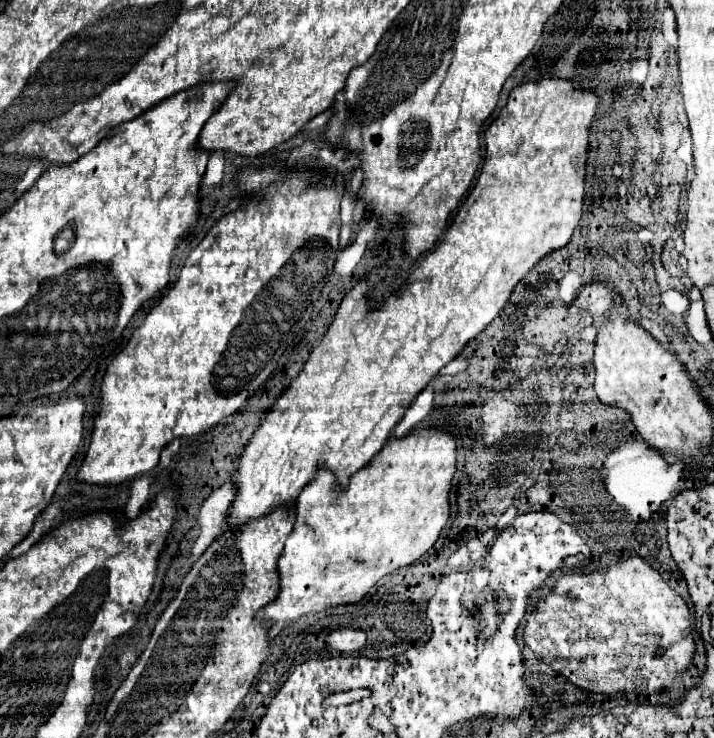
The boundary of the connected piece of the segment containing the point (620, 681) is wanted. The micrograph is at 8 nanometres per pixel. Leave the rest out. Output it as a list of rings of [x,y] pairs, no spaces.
[[[638,555],[622,557],[608,567],[586,567],[570,575],[560,575],[546,599],[532,605],[524,625],[524,643],[540,661],[548,663],[576,686],[604,695],[618,695],[618,691],[628,687],[628,681],[630,685],[634,681],[634,685],[644,687],[646,695],[660,693],[672,685],[680,671],[692,665],[694,655],[688,605],[666,583],[662,573]]]

